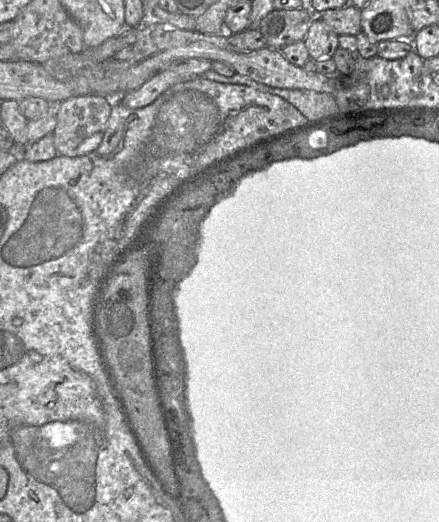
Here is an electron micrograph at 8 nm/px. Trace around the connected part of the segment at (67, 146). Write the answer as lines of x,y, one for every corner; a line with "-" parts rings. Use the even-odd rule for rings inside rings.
100,95
70,97
56,105
57,124
52,132
57,155
79,157
96,150
110,117
113,100

